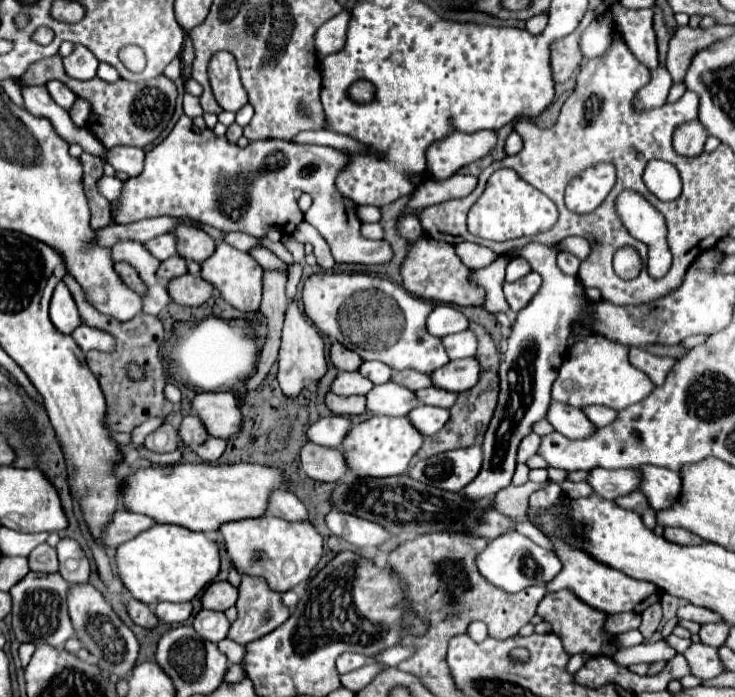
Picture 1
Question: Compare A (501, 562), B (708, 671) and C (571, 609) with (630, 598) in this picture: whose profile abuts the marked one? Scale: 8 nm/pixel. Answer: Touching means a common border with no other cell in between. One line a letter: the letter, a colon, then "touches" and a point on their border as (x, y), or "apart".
A: touches (560, 570)
B: apart
C: touches (580, 599)

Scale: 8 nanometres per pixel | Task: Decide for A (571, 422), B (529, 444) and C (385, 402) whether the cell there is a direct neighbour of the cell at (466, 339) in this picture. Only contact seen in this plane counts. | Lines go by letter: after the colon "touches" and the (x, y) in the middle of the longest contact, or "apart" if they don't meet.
A: apart
B: apart
C: apart

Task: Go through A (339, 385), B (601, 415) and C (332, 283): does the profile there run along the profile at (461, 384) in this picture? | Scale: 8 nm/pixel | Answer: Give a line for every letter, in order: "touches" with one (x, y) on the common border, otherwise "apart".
A: apart
B: apart
C: touches (440, 367)

